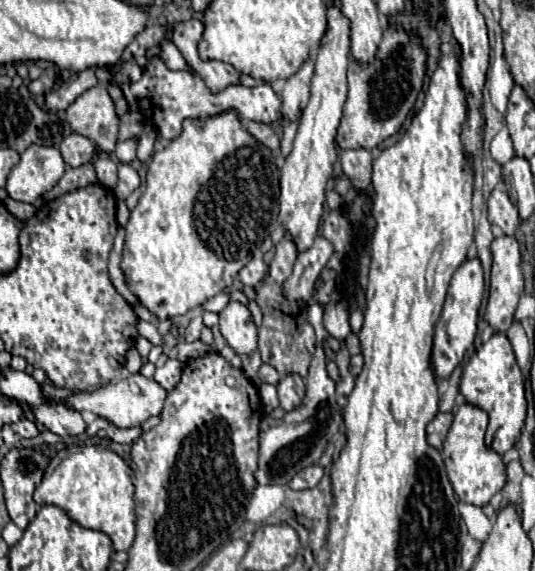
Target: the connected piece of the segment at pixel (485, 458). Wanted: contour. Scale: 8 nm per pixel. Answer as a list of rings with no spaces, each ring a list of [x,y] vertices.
[[[462,404],[454,414],[454,422],[442,450],[442,460],[446,464],[446,472],[454,486],[454,492],[462,502],[472,502],[476,506],[486,506],[490,498],[506,484],[506,466],[502,462],[502,456],[488,448],[484,442],[486,426],[488,414],[484,410],[472,404]]]

